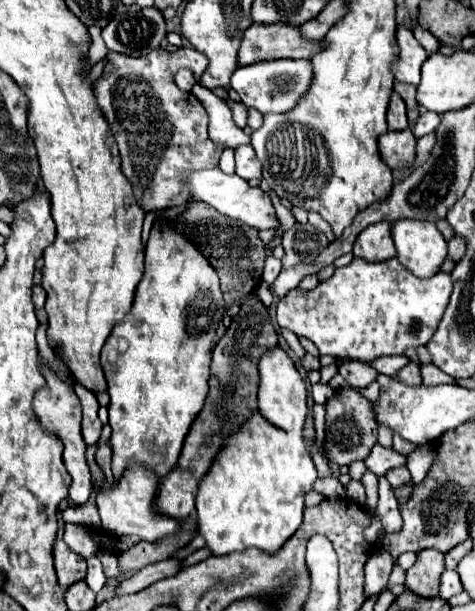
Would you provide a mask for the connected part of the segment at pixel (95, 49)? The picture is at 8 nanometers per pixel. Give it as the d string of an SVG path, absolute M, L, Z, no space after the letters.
M91 26L88 28L88 30L92 38L92 44L90 45L87 57L89 60L89 65L93 66L105 58L108 53L108 49L101 36L101 28L98 28L97 26Z

